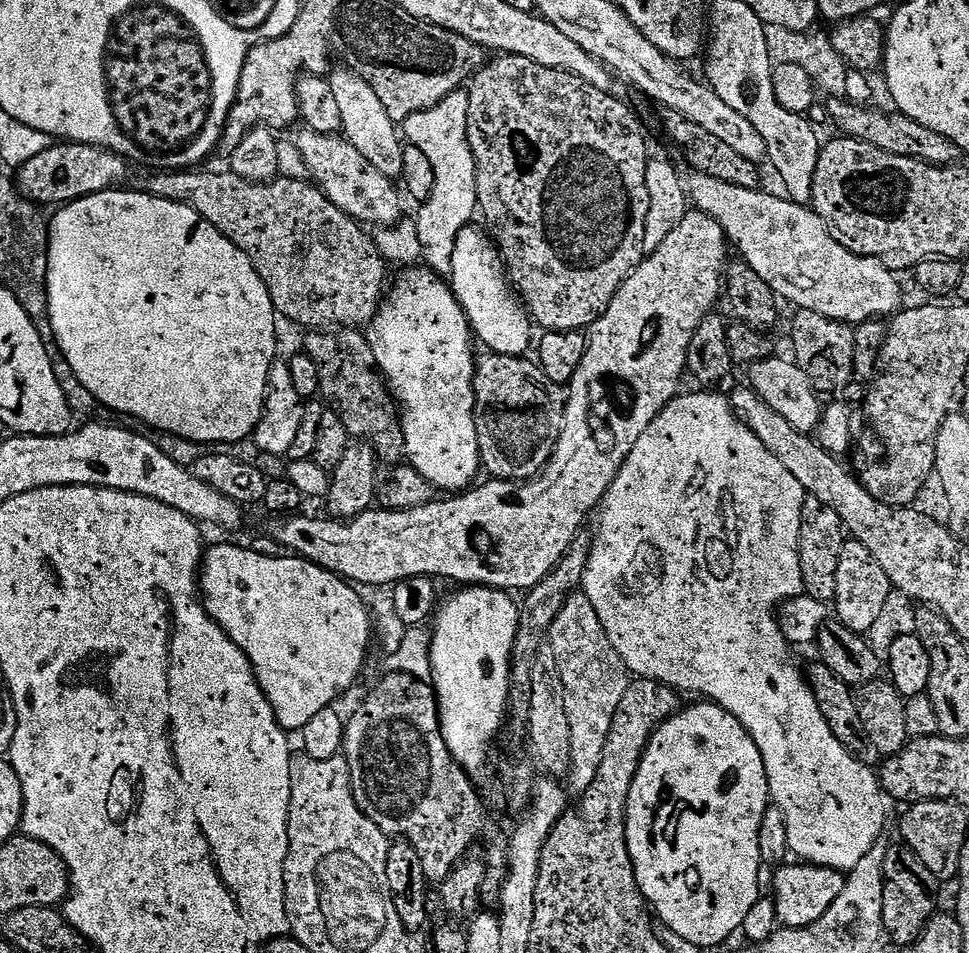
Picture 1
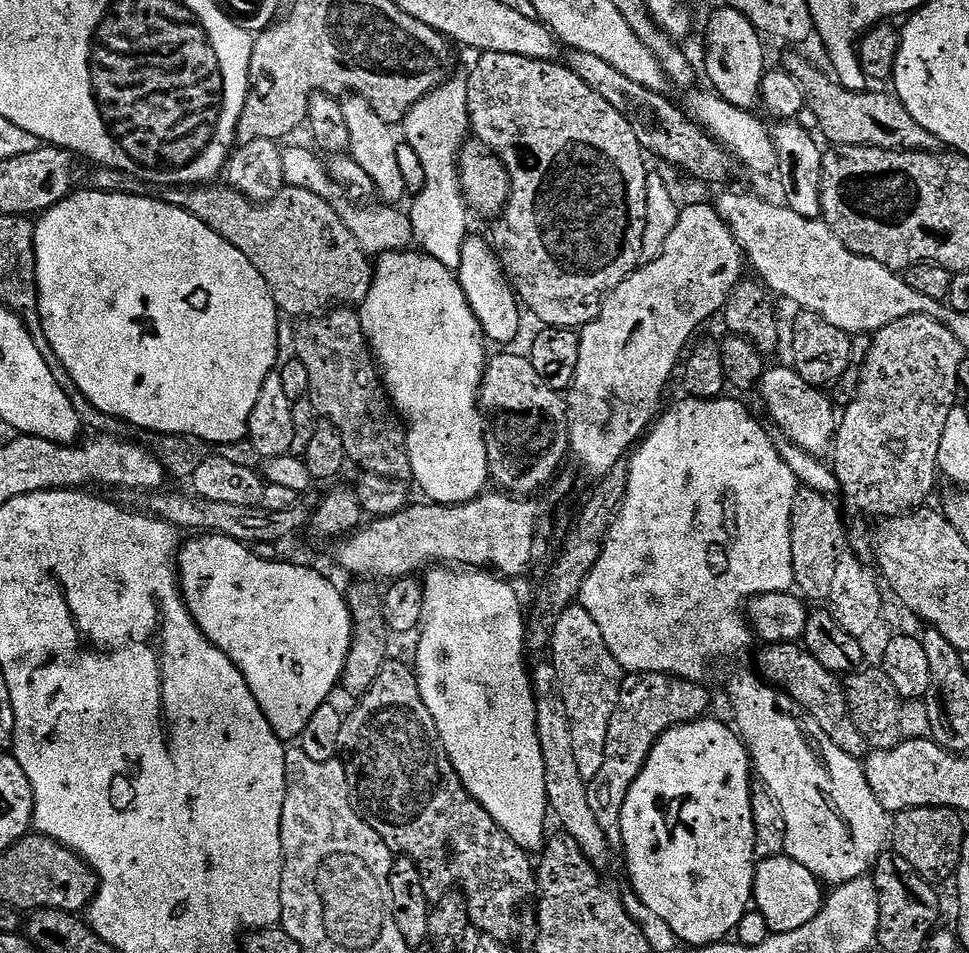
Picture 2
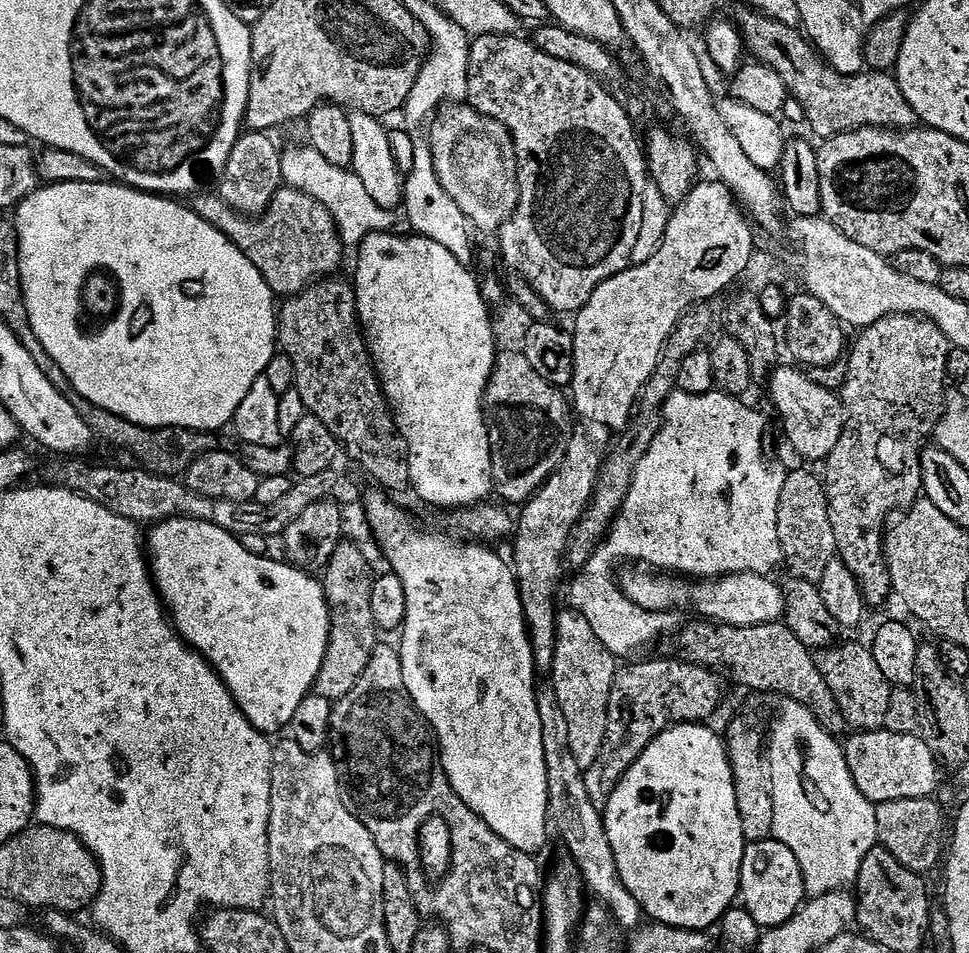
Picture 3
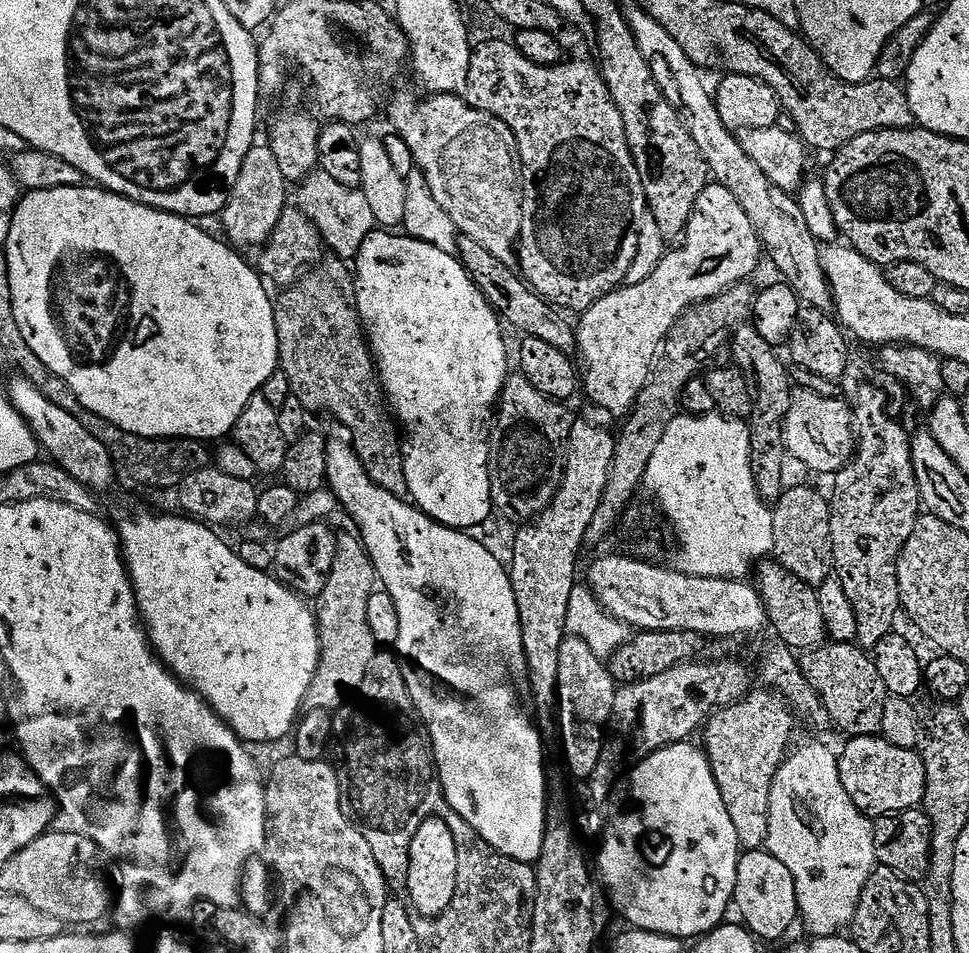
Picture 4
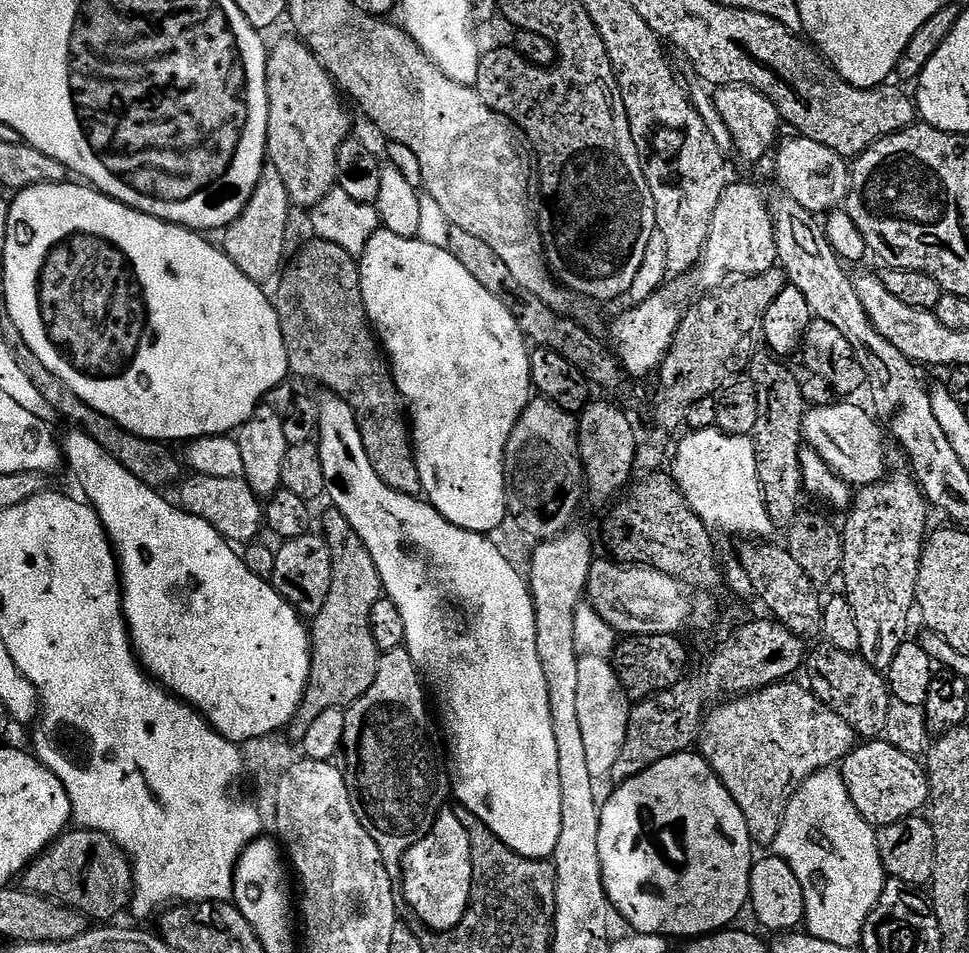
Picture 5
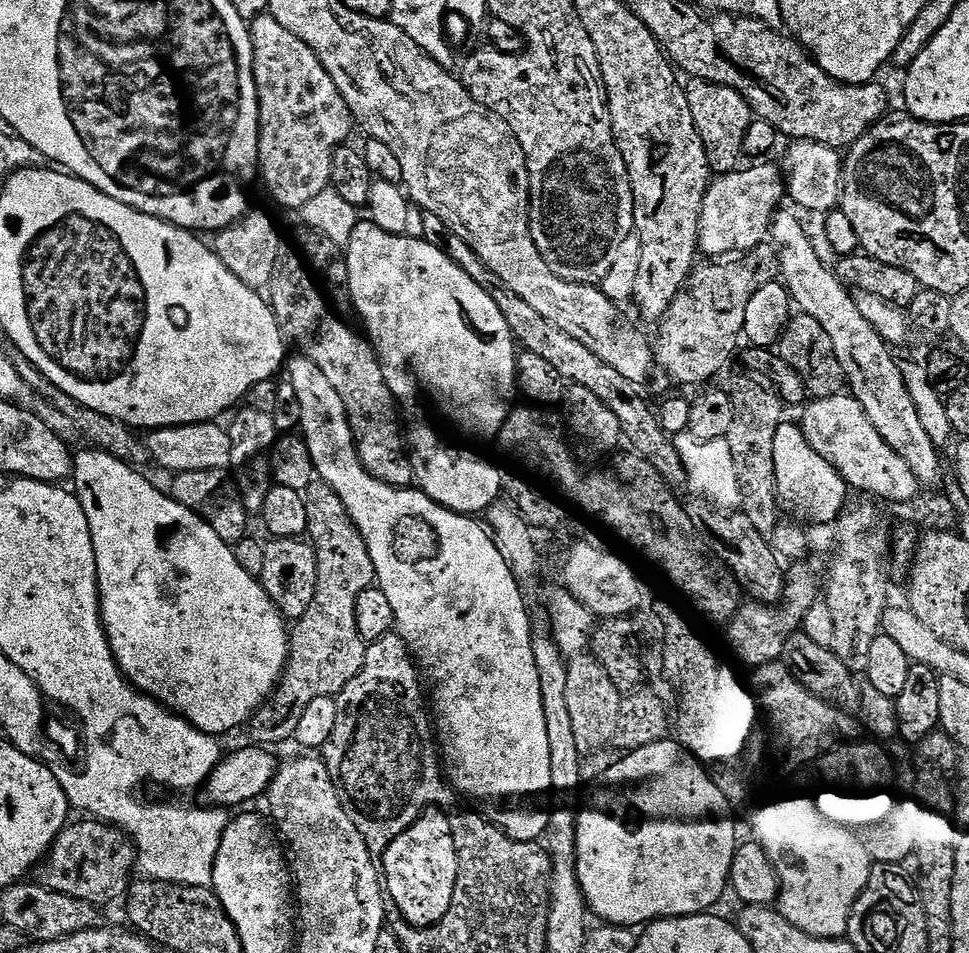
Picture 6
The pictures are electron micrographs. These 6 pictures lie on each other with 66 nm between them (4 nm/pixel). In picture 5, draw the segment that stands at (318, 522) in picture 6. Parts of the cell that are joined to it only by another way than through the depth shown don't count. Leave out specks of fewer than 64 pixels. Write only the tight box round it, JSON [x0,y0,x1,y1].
[306,508,382,708]

